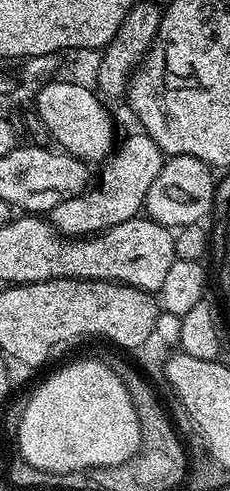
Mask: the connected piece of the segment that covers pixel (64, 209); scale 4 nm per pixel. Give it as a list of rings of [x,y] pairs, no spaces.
[[[135,131],[132,137],[127,137],[124,141],[122,138],[111,156],[102,162],[103,186],[100,189],[88,187],[83,190],[81,195],[67,197],[63,201],[60,201],[59,205],[53,207],[49,214],[51,224],[54,225],[56,231],[59,233],[78,239],[102,233],[104,229],[111,229],[117,223],[125,223],[129,219],[140,216],[141,210],[144,208],[147,200],[149,187],[153,187],[153,179],[157,179],[164,160],[164,153],[159,150],[157,143],[153,143],[153,139],[148,133]]]

